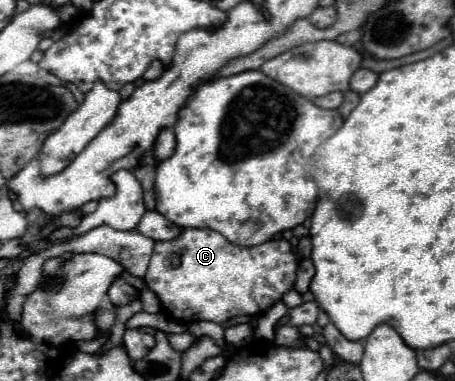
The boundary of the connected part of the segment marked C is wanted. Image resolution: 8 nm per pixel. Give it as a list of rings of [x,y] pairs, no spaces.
[[[182,229],[182,233],[172,241],[156,241],[144,281],[146,287],[158,295],[162,309],[176,321],[224,323],[236,315],[258,315],[278,303],[280,297],[294,287],[296,269],[298,257],[292,253],[286,239],[266,241],[256,247],[240,247],[212,229]]]

